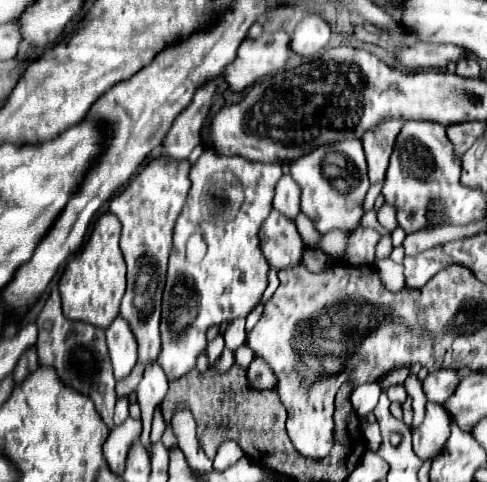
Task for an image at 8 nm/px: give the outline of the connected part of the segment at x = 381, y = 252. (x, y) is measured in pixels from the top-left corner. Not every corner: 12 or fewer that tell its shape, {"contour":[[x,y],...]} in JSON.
{"contour":[[384,235],[376,247],[376,259],[392,253],[390,235]]}

